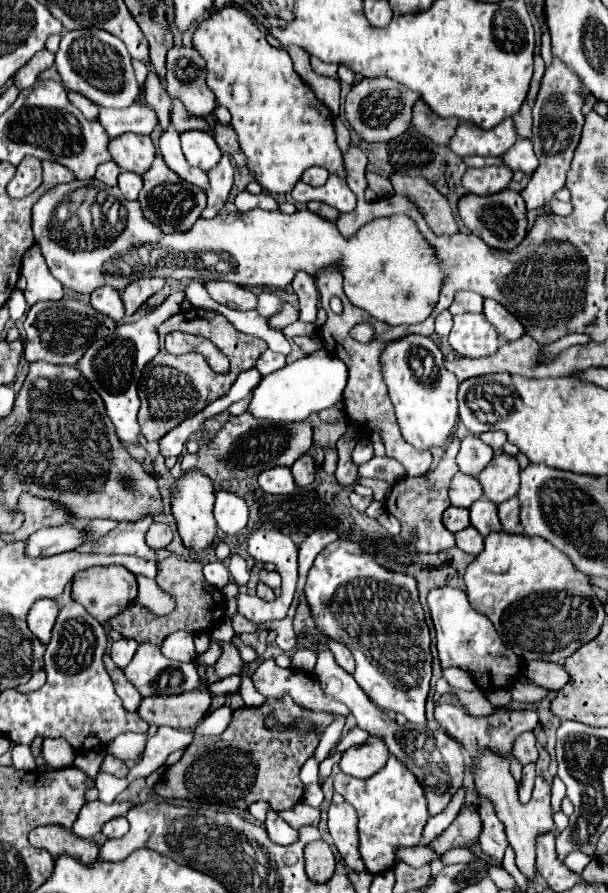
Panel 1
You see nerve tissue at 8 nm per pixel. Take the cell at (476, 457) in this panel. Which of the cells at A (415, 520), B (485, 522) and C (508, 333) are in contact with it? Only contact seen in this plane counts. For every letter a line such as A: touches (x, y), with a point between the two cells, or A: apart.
A: touches (456, 456)
B: apart
C: apart

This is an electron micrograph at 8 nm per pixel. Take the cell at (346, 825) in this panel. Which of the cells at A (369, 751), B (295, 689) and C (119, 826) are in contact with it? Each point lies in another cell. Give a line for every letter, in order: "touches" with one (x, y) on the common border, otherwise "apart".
A: apart
B: apart
C: apart

